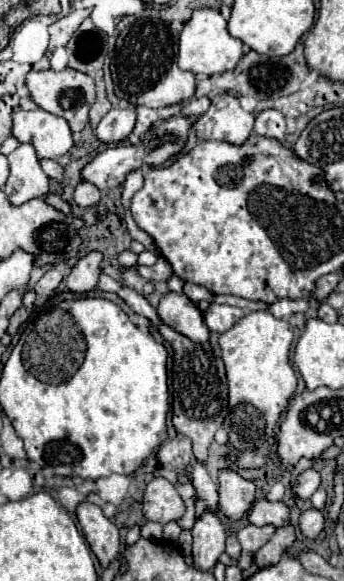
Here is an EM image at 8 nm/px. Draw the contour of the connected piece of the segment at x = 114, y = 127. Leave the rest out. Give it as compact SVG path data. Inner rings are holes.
M111 108L95 128L95 136L105 144L119 144L133 132L135 118L135 108Z

